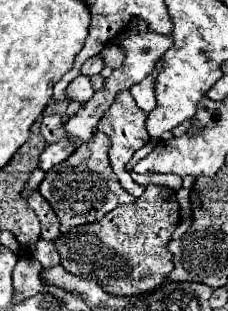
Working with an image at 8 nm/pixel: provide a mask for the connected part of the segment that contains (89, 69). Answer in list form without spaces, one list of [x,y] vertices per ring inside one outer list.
[[[94,55],[92,59],[88,59],[84,65],[82,65],[82,75],[96,75],[104,69],[104,59],[100,55]]]

